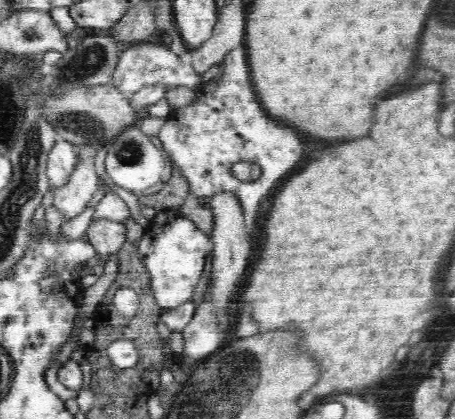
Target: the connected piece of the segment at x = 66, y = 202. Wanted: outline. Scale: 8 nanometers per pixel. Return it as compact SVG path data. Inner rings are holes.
M95 146L94 151L86 155L79 153L81 162L77 170L70 175L70 180L65 186L54 191L52 206L59 210L65 221L70 221L84 212L97 190L99 176L94 165L96 153Z

